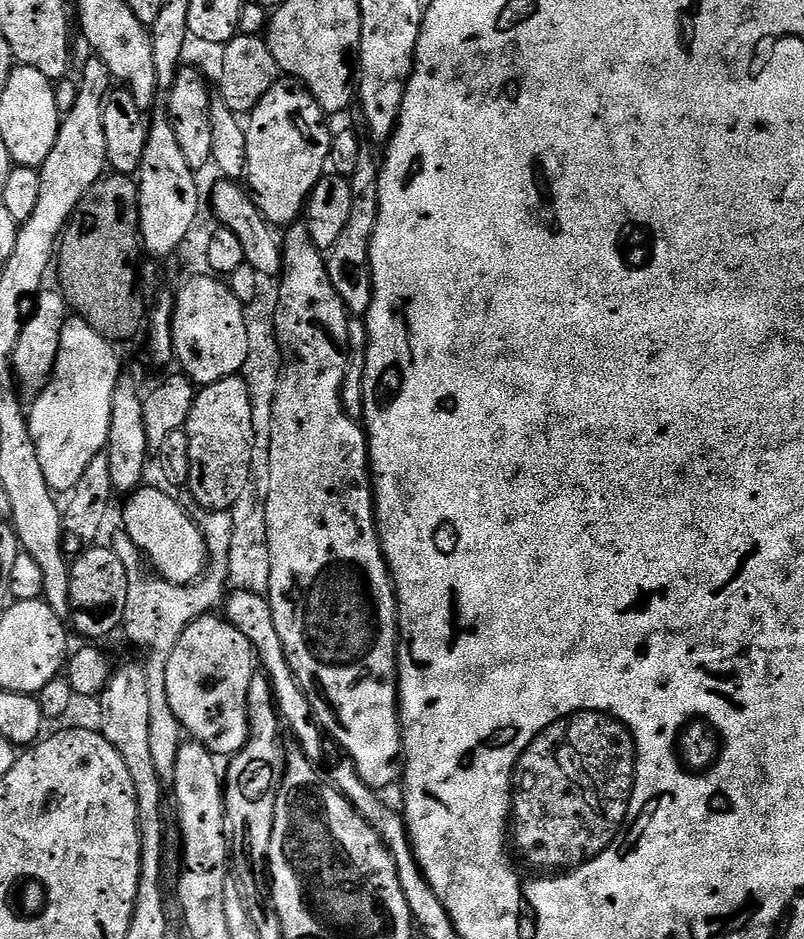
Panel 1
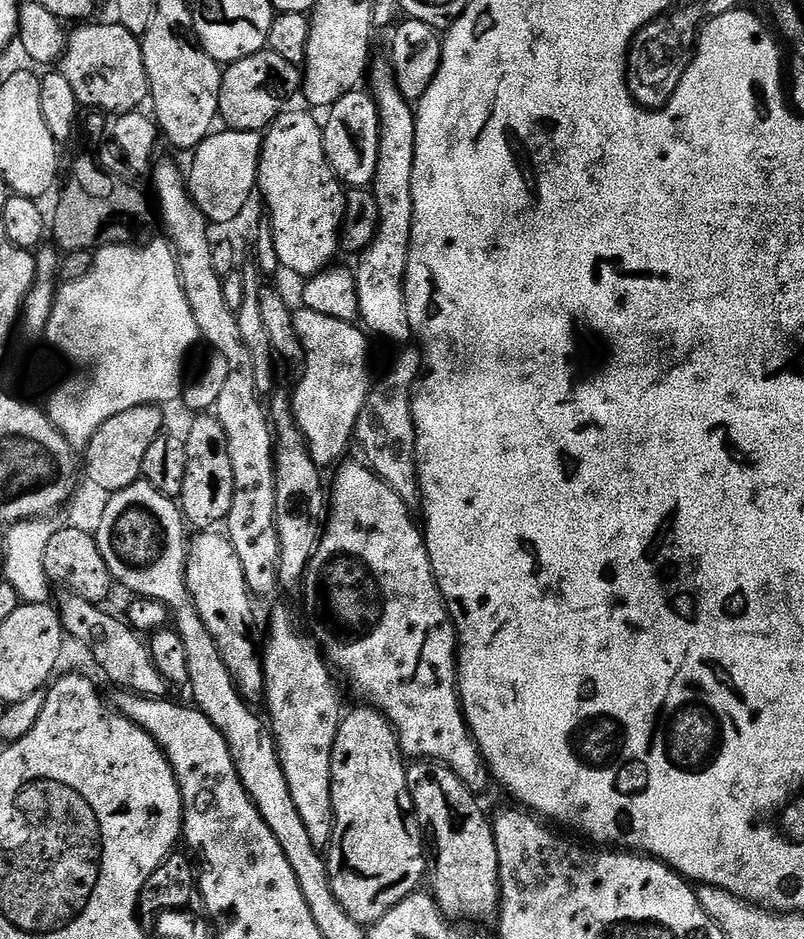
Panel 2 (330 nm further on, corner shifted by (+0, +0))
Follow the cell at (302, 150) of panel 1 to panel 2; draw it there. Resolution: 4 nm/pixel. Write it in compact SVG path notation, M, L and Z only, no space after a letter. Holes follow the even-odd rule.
M285 110L263 133L264 145L260 151L258 170L258 192L264 195L268 207L267 219L272 226L274 250L278 250L280 267L286 273L311 278L323 272L333 263L340 247L340 225L344 223L344 196L342 185L332 173L330 162L324 149L324 130L321 121L311 116L313 113Z

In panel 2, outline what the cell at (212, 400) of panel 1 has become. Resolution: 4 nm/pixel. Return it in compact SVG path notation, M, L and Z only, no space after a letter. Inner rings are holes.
M200 414L183 437L186 450L186 482L182 482L182 494L178 507L184 519L196 530L212 530L223 525L230 514L230 501L234 498L234 476L230 470L230 456L226 450L226 432L215 415Z

